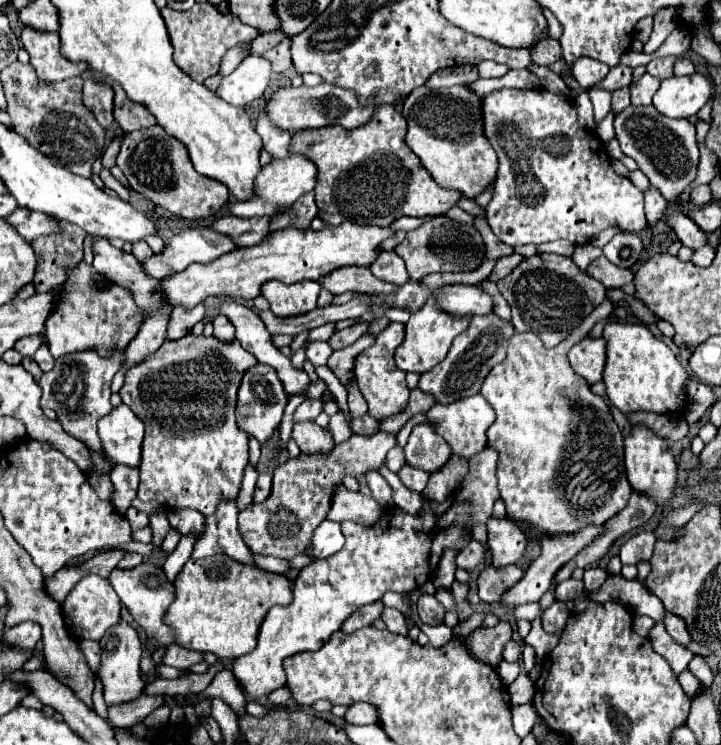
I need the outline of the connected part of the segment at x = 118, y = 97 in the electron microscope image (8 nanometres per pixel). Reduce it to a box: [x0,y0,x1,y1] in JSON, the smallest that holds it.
[113,83,157,133]

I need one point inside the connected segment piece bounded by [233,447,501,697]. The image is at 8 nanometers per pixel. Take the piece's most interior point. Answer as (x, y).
(400, 549)

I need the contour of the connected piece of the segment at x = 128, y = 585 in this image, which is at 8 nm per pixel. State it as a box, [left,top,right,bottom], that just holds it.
[109,563,175,653]

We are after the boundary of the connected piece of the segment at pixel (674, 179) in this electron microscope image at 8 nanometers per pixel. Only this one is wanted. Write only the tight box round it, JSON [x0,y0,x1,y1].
[615,105,699,203]

